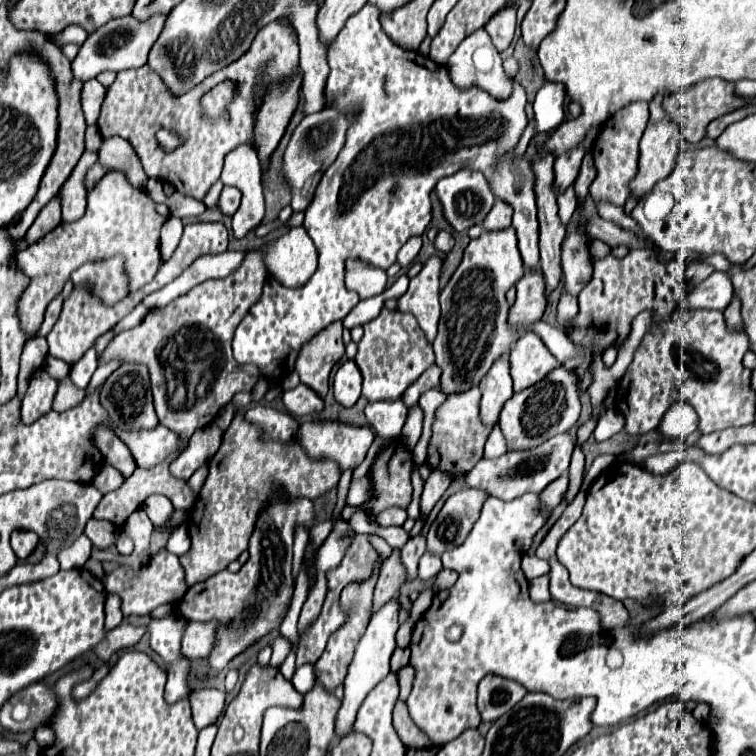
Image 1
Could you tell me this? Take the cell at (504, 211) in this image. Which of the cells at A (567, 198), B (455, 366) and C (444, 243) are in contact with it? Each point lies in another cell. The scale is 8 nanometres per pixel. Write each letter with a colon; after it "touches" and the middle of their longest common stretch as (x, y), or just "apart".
A: apart
B: touches (497, 229)
C: apart

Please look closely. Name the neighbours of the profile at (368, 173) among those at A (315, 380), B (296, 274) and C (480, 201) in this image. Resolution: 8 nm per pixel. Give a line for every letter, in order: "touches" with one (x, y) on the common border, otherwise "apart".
A: touches (310, 339)
B: touches (315, 268)
C: touches (456, 171)

